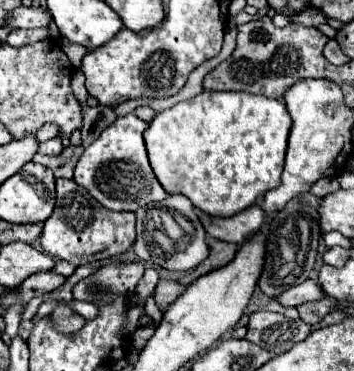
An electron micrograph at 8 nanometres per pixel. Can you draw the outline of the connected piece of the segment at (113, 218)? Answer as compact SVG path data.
M56 179L56 207L52 217L44 221L40 235L44 253L80 267L92 261L102 261L126 253L134 239L134 213L110 211L98 205L98 201L94 201L94 197L90 197L90 193L86 193L86 189L74 181Z

